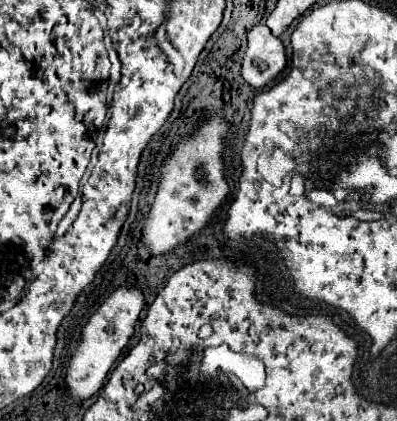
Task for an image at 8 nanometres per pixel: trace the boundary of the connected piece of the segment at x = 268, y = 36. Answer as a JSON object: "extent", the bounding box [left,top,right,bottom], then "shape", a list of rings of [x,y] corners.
{"extent":[242,26,286,88],"shape":[[[254,26],[248,32],[248,48],[242,60],[242,78],[252,88],[272,82],[286,66],[286,52],[280,38],[268,26]]]}

